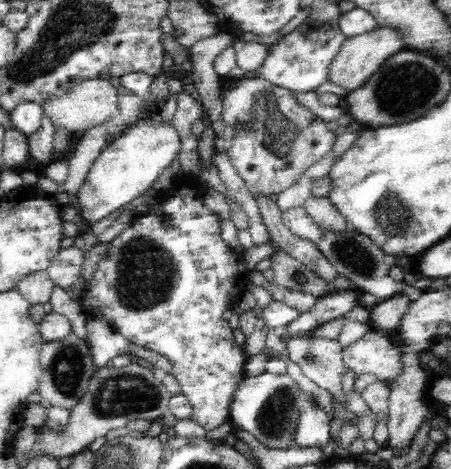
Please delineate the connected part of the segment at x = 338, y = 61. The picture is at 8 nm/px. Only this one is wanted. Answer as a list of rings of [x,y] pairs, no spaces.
[[[383,26],[375,28],[373,32],[347,38],[329,66],[327,81],[333,81],[350,92],[363,85],[388,57],[401,50],[403,50],[403,40],[400,39],[399,33]]]

